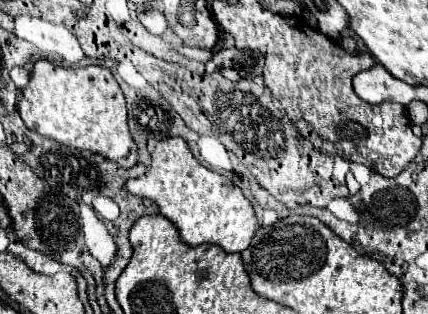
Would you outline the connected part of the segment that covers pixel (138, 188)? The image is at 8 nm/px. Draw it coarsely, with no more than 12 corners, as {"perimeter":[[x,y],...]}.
{"perimeter":[[182,137],[148,141],[134,195],[192,247],[240,253],[256,215]]}

